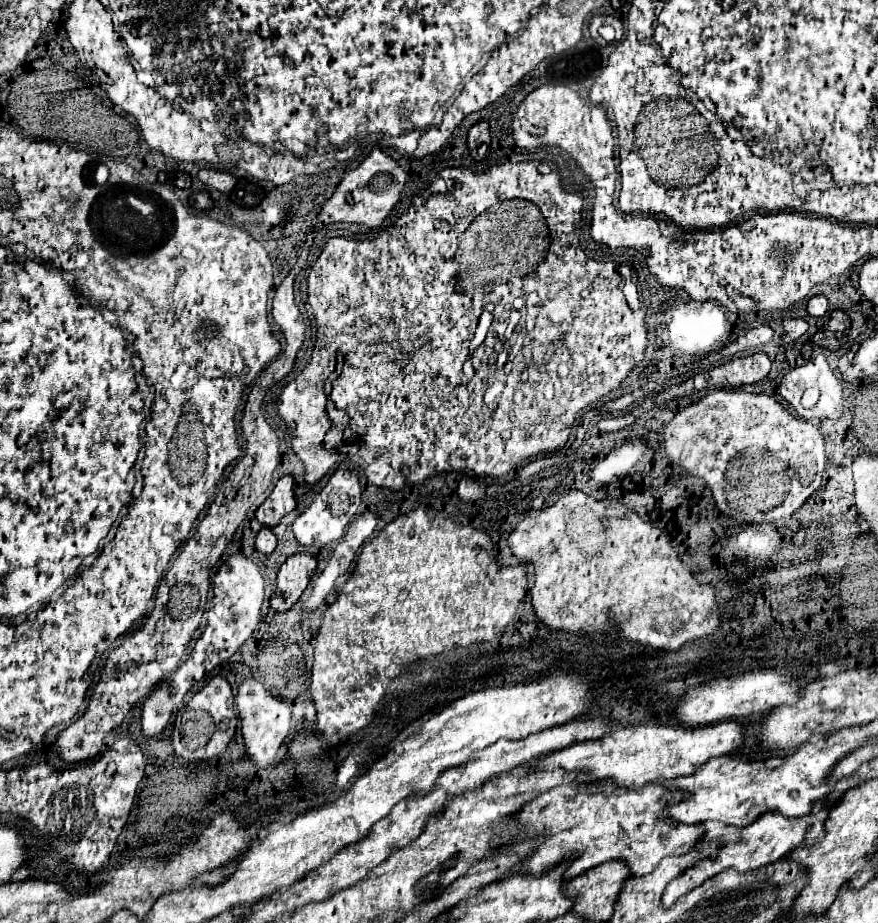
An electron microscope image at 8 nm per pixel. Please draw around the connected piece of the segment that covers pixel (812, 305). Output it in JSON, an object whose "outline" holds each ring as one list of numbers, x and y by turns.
{"outline":[[815,295,809,303,807,303,807,313,811,317,823,317,827,311,827,297,825,295]]}

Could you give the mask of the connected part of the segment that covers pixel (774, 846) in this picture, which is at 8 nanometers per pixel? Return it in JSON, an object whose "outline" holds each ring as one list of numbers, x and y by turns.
{"outline":[[815,805,815,809,811,811,811,815,797,817,797,819,787,819,781,813,765,813,763,817,759,817,759,821,755,821,755,823,743,827,743,829,737,829,737,827,731,827,731,825,721,825,719,821,707,821,707,823,703,823,705,829,707,829,707,833,705,833,705,837,697,845,711,843,711,841,725,843,725,845,719,849,717,859,699,861,695,867,687,869,687,873,683,873,683,877,679,877,677,881,671,881,671,885,667,885,667,889,663,893,663,899,661,899,663,905,671,907,679,897,687,895,689,891,693,891,695,887,699,887,703,881,715,877,717,873,721,873,725,869,733,867,739,873,755,871,755,869,759,869,763,865,769,865,769,863,781,859,783,855,787,855,789,851,793,851,795,847,799,847,801,843,813,843,817,839,823,839,827,813,829,813,829,809,825,809,823,805]]}

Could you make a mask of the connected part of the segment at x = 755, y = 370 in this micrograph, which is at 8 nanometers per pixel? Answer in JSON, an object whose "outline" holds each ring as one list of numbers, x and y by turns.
{"outline":[[755,353,748,357,735,357,712,368,708,375,714,388,740,387,752,385,767,377,771,361,765,353]]}

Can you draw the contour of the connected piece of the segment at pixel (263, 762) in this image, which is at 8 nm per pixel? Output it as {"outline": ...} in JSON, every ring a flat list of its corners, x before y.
{"outline":[[245,677,241,681,235,703,237,703,239,717,241,717,241,731,243,731,247,755,259,767,267,767,275,759,277,749,281,747,283,739,289,733,289,727,291,727,291,709,289,709,287,703,275,699,255,677]]}

